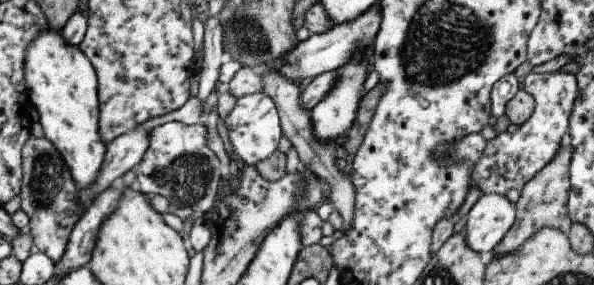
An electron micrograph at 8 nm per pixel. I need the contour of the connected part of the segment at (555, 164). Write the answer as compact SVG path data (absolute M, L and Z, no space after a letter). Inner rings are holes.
M567 140L558 148L558 152L554 154L554 158L536 172L531 180L519 190L519 197L515 202L515 215L512 226L508 232L504 234L504 238L492 249L493 256L504 256L514 252L540 228L550 227L567 234L571 222L567 215L567 198L570 192L568 168L570 168L570 156L572 156L572 148L568 145Z

